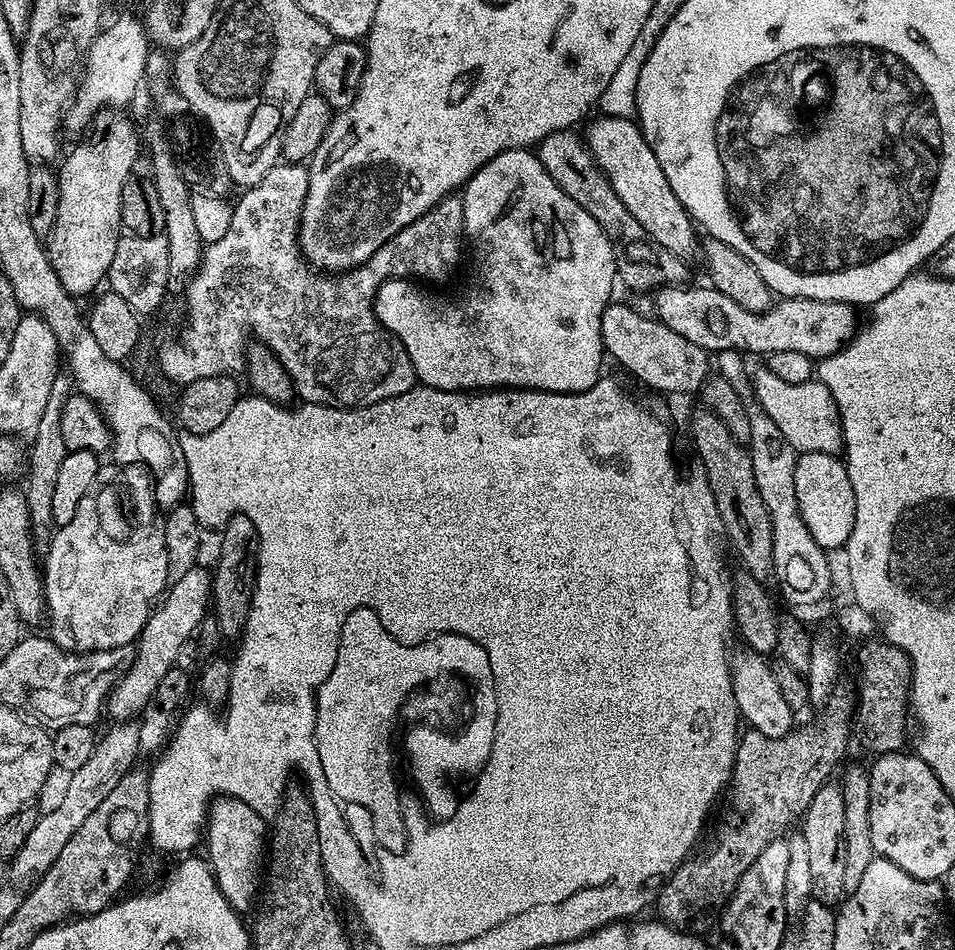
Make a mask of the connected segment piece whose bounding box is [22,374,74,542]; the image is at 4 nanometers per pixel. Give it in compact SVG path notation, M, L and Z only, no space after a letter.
M58 374L54 378L54 386L50 390L50 402L46 402L46 410L42 410L42 418L31 437L30 453L26 458L26 473L28 485L23 485L22 491L26 498L26 506L30 510L32 534L37 541L44 542L54 531L54 486L58 479L58 469L62 467L62 458L69 452L65 439L62 438L62 406L66 406L68 397L73 395L74 381L71 375Z

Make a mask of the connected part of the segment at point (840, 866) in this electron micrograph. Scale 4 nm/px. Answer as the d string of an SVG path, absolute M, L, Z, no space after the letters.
M829 782L818 790L818 794L814 794L814 798L810 798L810 806L802 817L802 835L810 858L812 899L829 906L839 905L846 896L842 886L846 862L846 846L842 838L844 815L839 783Z

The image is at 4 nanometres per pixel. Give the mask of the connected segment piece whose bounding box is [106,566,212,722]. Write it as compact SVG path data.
M197 566L195 568L191 568L190 570L186 570L186 574L182 578L178 578L177 580L171 581L170 587L163 593L162 599L159 601L158 606L153 607L148 621L146 622L146 626L142 631L140 631L140 639L135 643L136 645L136 658L132 663L132 666L128 673L125 674L116 684L116 687L113 688L112 693L108 695L108 703L106 705L106 712L107 715L112 715L111 718L113 721L116 722L132 722L137 719L136 715L139 714L140 711L143 710L147 704L151 705L153 703L156 691L158 690L158 682L163 678L166 674L166 670L170 670L171 668L176 667L176 659L178 658L178 650L182 650L182 642L186 642L190 639L191 636L195 636L197 634L198 629L201 625L205 623L206 618L204 615L209 615L210 612L210 605L212 602L212 572L209 569L204 569L203 566Z

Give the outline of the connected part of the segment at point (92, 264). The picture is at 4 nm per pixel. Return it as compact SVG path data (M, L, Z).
M116 114L113 120L104 124L104 133L97 140L88 140L80 144L68 157L63 157L64 165L58 168L60 197L58 198L58 218L54 230L47 239L48 257L62 282L62 286L73 298L81 298L87 292L95 293L105 283L110 262L114 262L114 250L122 235L120 211L122 210L122 190L124 183L133 179L132 167L142 154L142 136L126 117Z

